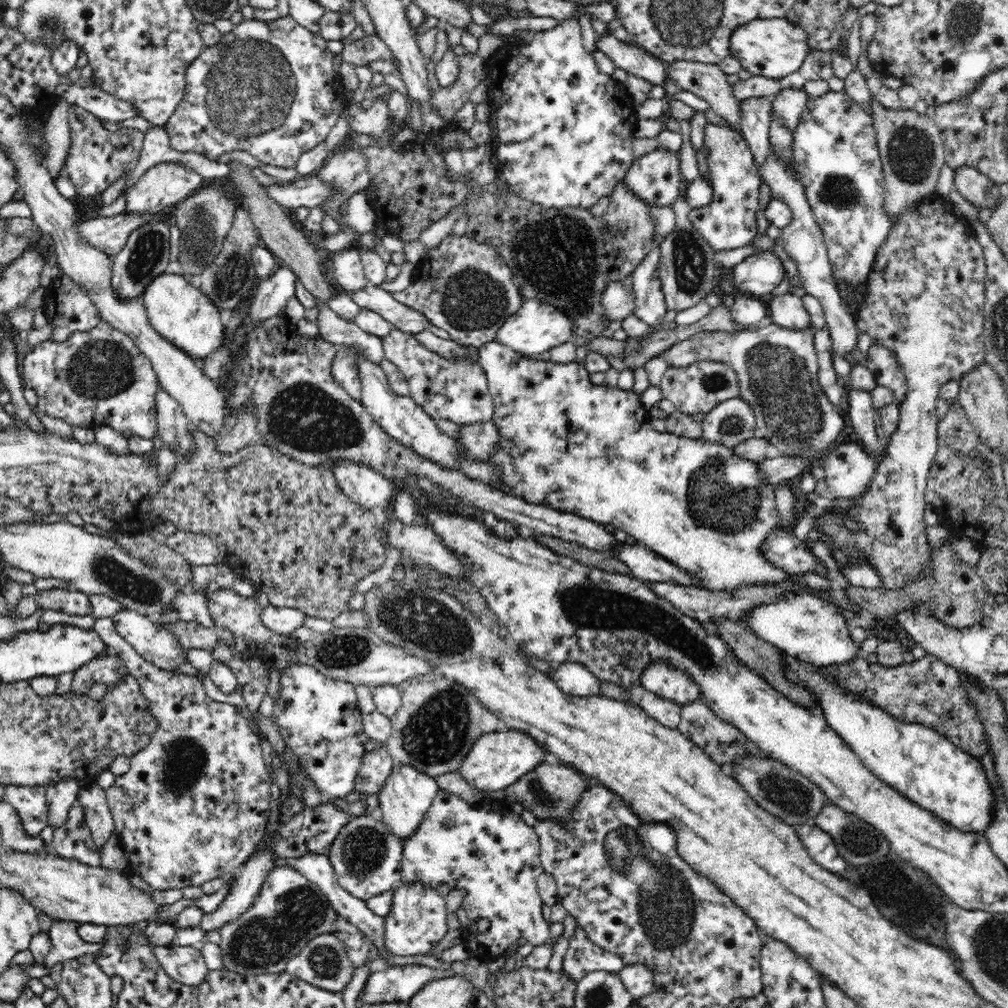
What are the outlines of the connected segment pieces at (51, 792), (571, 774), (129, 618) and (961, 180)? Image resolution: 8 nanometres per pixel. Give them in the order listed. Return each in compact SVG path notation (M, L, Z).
M62 780L58 784L46 786L46 798L48 805L47 826L52 830L58 830L66 824L68 812L77 804L79 786L73 780Z
M542 762L540 766L536 766L536 769L524 774L504 790L508 800L519 802L525 810L534 814L538 821L549 820L566 828L572 824L572 812L580 804L584 792L589 787L588 778L576 768L566 764L550 765Z
M120 609L111 617L111 621L116 632L135 651L158 668L173 669L184 660L183 648L162 624L152 622L147 616L130 609Z
M960 168L955 173L954 188L976 209L994 210L1004 200L998 185L972 168Z

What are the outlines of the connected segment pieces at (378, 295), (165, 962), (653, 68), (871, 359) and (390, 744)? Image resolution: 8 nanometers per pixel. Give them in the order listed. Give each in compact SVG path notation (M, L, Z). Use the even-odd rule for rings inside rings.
M376 285L372 288L364 288L350 296L362 309L379 314L387 323L393 325L394 329L404 334L415 337L416 334L422 334L430 328L429 320L421 312L400 304L393 299L393 295L388 295Z
M154 946L153 950L162 970L169 978L180 984L197 987L209 971L201 950L196 948L190 946Z
M614 35L599 36L596 42L597 53L606 54L616 68L638 76L653 85L666 85L669 79L668 64L652 57L645 49L634 44L618 41Z
M873 340L865 354L863 364L877 385L886 386L894 392L899 405L906 396L907 380L894 350L888 349L884 343Z
M439 672L410 678L397 687L401 694L401 706L390 719L391 735L385 744L395 763L411 766L428 776L435 778L447 772L459 772L464 758L478 737L484 733L496 732L500 726L500 717L487 709L470 689L458 680L444 678Z

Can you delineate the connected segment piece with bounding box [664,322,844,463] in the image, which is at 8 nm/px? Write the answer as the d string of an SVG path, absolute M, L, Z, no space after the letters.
M771 323L759 328L750 328L744 332L706 332L694 336L682 345L674 343L664 356L672 367L687 367L698 361L716 361L728 364L738 375L740 392L754 410L757 419L756 438L766 438L770 445L775 446L781 456L798 456L806 453L809 463L818 459L826 452L827 447L835 448L836 439L844 428L843 419L839 416L828 399L822 395L818 386L818 363L815 346L813 345L816 330L810 324L806 330L788 330Z

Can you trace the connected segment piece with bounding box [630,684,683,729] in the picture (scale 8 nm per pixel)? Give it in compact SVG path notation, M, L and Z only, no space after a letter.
M640 684L630 689L630 697L634 699L635 704L644 709L646 714L658 720L665 727L678 729L680 726L683 706L677 702L660 698L657 694L648 692Z

